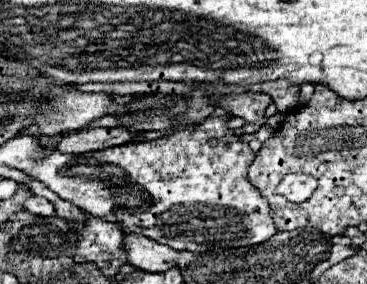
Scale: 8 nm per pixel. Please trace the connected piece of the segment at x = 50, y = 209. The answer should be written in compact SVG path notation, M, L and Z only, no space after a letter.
M30 196L24 202L24 208L36 216L52 216L54 214L54 206L50 200L42 198L42 196Z

